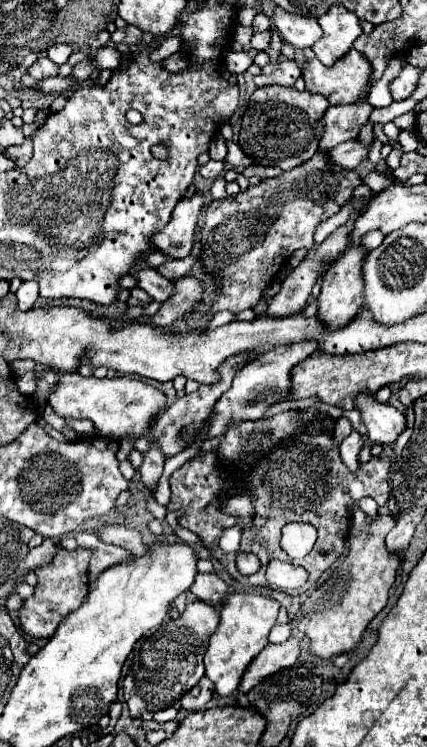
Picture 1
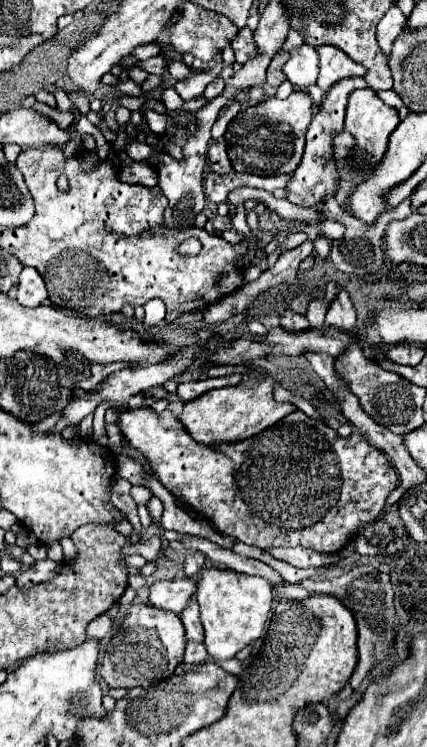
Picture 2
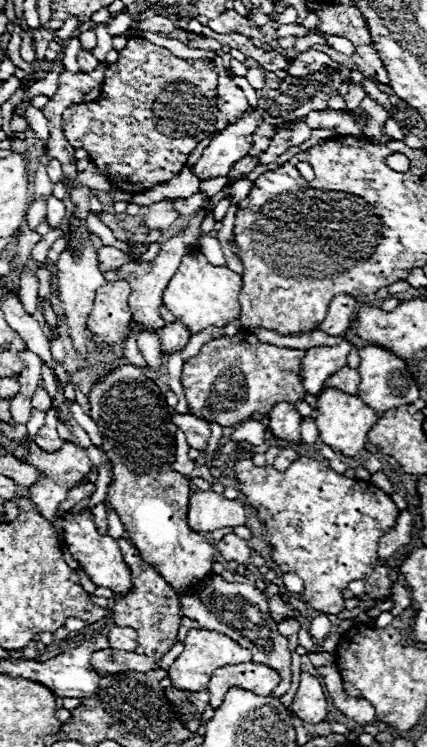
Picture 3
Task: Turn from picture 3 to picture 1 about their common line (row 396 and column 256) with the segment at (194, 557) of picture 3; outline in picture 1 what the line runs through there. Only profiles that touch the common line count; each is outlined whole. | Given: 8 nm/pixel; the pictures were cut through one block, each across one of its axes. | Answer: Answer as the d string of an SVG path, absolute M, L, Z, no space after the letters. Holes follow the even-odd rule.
M262 86L250 96L248 108L242 116L242 128L238 134L238 144L260 166L278 166L282 170L292 170L312 158L318 148L316 124L324 116L330 104L322 94L298 92L288 86Z

